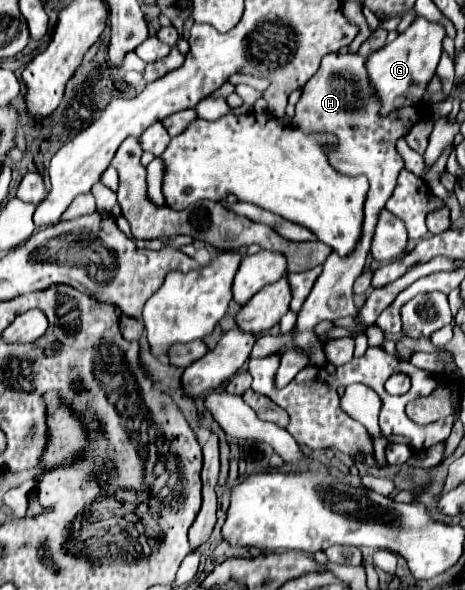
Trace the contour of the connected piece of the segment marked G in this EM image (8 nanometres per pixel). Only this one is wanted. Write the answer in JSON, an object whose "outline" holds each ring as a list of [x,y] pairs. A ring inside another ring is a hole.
{"outline":[[[418,17],[392,43],[378,49],[376,53],[372,53],[366,59],[366,71],[368,71],[370,83],[382,105],[380,107],[382,117],[386,117],[388,113],[392,113],[396,109],[416,105],[422,99],[422,95],[436,71],[438,59],[442,55],[442,39],[444,39],[444,29],[440,25],[430,23],[424,17]]]}

